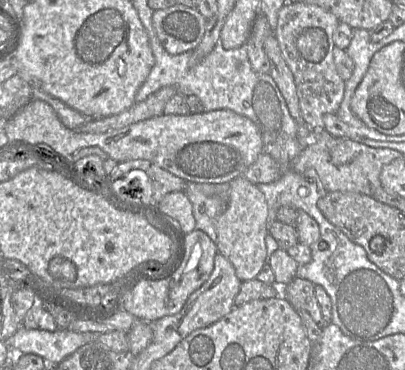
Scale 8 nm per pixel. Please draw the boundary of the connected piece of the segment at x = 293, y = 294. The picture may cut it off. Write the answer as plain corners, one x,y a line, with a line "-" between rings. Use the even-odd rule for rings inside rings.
295,277
289,284
284,287
280,287
280,289
282,295
294,307
295,310
307,311
318,326
325,327
325,325
330,322
325,322
322,316
320,305
315,296
314,287
315,285
311,281
300,277

